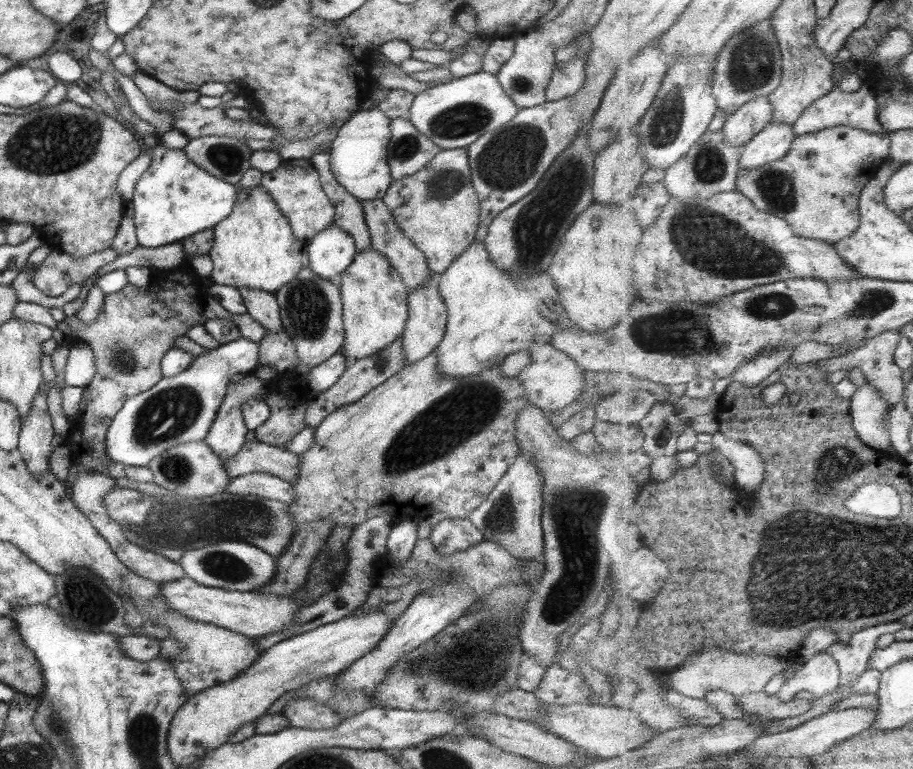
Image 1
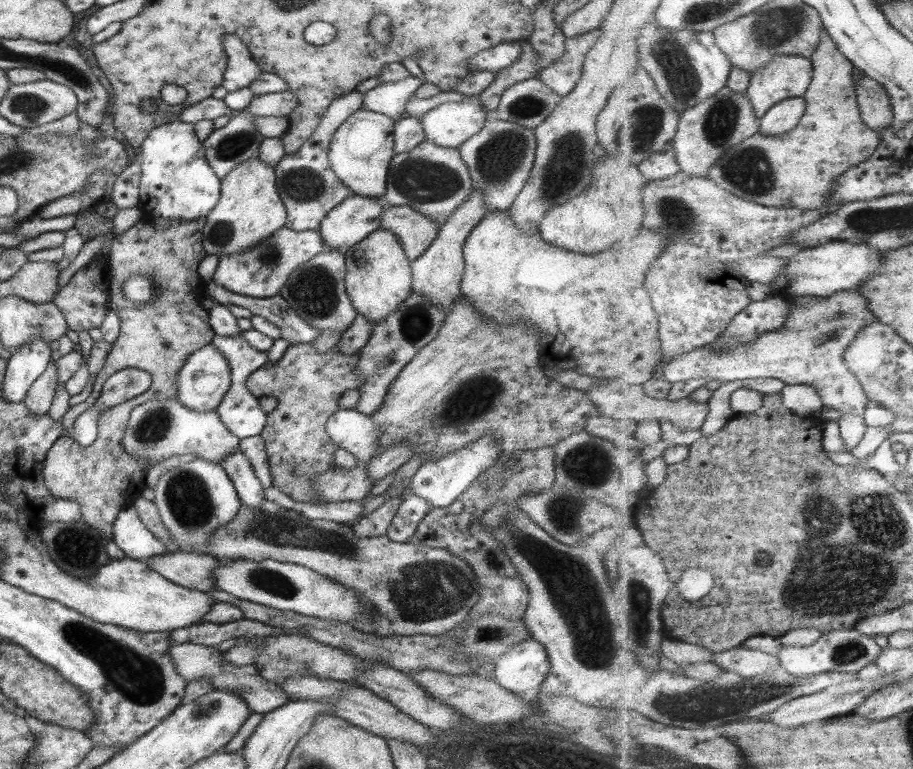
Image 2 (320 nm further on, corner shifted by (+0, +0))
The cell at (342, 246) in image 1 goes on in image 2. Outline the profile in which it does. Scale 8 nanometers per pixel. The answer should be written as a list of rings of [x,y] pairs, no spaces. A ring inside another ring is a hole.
[[[352,194],[336,204],[321,221],[318,231],[331,249],[342,249],[357,244],[364,236],[380,228],[382,198]]]

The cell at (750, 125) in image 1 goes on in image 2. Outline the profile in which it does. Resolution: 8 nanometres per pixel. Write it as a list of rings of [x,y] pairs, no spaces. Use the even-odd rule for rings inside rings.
[[[777,55],[771,62],[750,77],[750,85],[746,95],[754,104],[755,112],[760,120],[766,112],[781,103],[782,100],[795,97],[804,97],[814,79],[814,64],[810,57],[803,55]]]

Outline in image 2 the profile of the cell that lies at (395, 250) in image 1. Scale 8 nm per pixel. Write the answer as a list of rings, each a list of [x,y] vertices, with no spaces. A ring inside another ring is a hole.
[[[383,204],[383,210],[380,216],[379,229],[385,229],[392,232],[398,241],[402,244],[403,252],[408,261],[415,260],[423,254],[423,251],[431,244],[431,241],[437,236],[440,226],[420,212],[411,207],[391,206]]]

